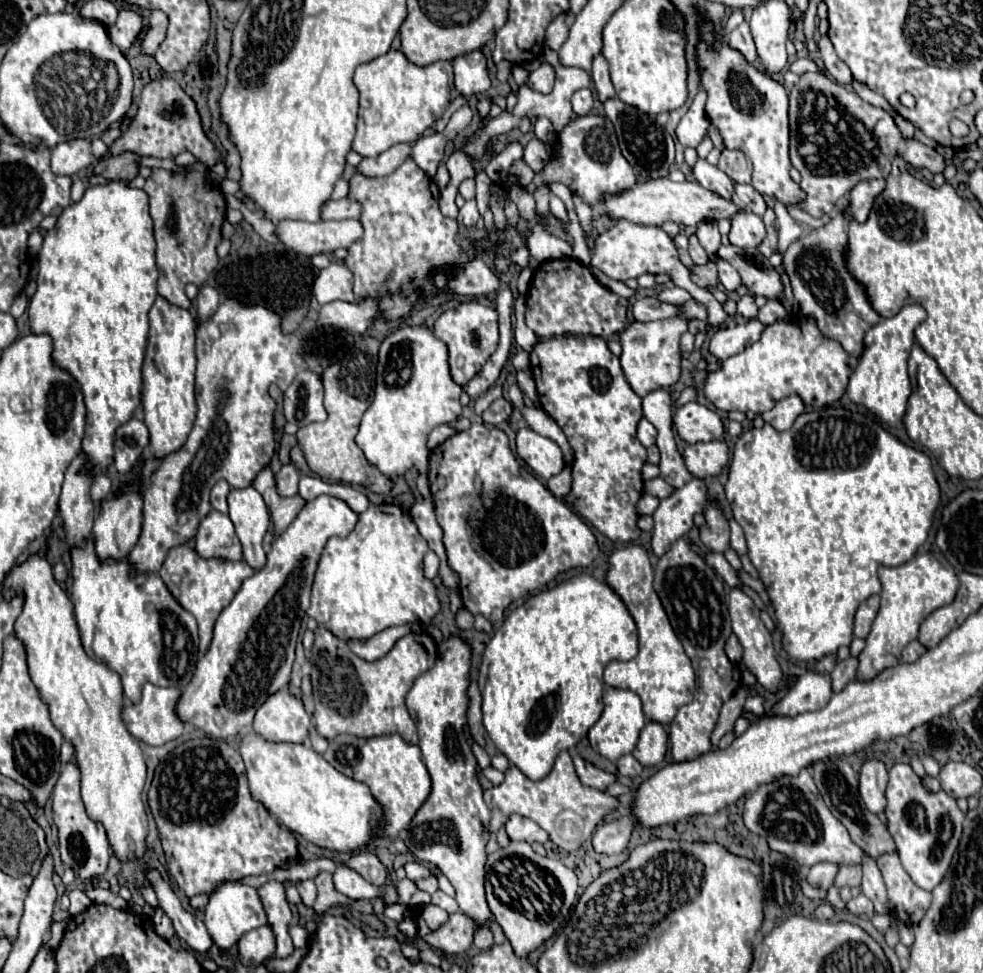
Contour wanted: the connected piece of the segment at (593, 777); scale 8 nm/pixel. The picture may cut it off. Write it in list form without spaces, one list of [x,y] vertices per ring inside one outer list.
[[[570,749],[570,755],[572,755],[574,767],[576,767],[576,775],[578,775],[578,779],[582,781],[582,785],[592,787],[592,789],[598,789],[598,791],[604,791],[610,783],[616,781],[616,775],[606,773],[606,771],[594,767],[592,763],[584,761],[574,749]]]

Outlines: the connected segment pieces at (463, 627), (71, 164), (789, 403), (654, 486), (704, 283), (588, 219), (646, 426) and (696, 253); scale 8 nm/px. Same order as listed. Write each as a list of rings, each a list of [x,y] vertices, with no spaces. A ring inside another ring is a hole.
[[[463,607],[457,612],[455,621],[461,631],[466,631],[473,627],[474,616]]]
[[[74,139],[60,143],[52,149],[52,173],[54,175],[80,175],[80,171],[88,169],[94,163],[94,155],[90,143],[84,139]]]
[[[790,395],[782,401],[778,401],[774,405],[774,409],[770,409],[768,413],[762,413],[762,419],[772,425],[776,431],[786,431],[792,427],[792,423],[796,421],[796,417],[804,413],[804,403],[798,395]]]
[[[656,477],[656,479],[644,483],[644,493],[650,493],[650,495],[654,495],[654,497],[658,497],[658,499],[668,497],[672,491],[674,491],[674,489],[672,489],[662,477]]]
[[[692,265],[690,271],[692,271],[692,281],[702,289],[712,289],[718,285],[716,269],[696,269],[696,265]]]
[[[574,195],[574,205],[576,205],[576,213],[578,213],[578,219],[582,223],[582,229],[586,235],[592,233],[592,209],[580,199]]]
[[[642,417],[638,423],[638,441],[644,447],[650,447],[656,443],[656,427],[646,417]]]
[[[690,235],[690,237],[688,237],[688,243],[690,243],[688,253],[690,253],[692,261],[694,261],[694,263],[698,263],[698,265],[704,265],[704,263],[708,261],[708,253],[706,253],[706,251],[704,251],[704,247],[698,243],[696,235]]]

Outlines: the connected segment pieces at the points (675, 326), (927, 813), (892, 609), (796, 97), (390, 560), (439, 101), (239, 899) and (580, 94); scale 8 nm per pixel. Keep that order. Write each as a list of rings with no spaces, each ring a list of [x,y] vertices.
[[[694,299],[682,305],[682,313],[676,317],[668,317],[662,321],[650,323],[632,323],[624,331],[620,331],[620,345],[622,345],[622,371],[630,383],[630,387],[640,395],[648,395],[654,389],[670,387],[680,379],[680,335],[688,331],[688,321],[692,319],[706,319],[706,309],[696,303]]]
[[[896,763],[890,769],[886,799],[888,799],[886,805],[888,831],[896,841],[900,861],[920,889],[932,891],[944,879],[952,863],[952,857],[958,849],[964,813],[958,809],[956,799],[946,795],[944,791],[938,793],[926,791],[920,777],[912,771],[910,765],[904,763]]]
[[[916,553],[908,563],[898,567],[880,567],[878,577],[882,583],[882,605],[874,619],[872,631],[866,637],[866,647],[858,655],[858,679],[870,679],[886,667],[898,663],[902,649],[918,637],[920,623],[938,607],[952,603],[958,591],[958,577],[954,567],[938,553]]]
[[[808,71],[808,73],[802,73],[802,75],[800,75],[800,81],[798,81],[798,83],[792,87],[792,91],[790,91],[790,113],[788,113],[788,115],[790,115],[790,161],[792,161],[792,165],[802,173],[800,189],[806,193],[806,197],[804,197],[796,207],[804,209],[804,211],[810,213],[812,217],[822,217],[822,215],[830,213],[830,211],[836,207],[836,201],[842,199],[844,195],[848,195],[848,191],[852,191],[852,187],[854,187],[856,183],[860,183],[860,181],[864,181],[864,179],[886,179],[888,173],[890,173],[890,165],[892,165],[892,161],[894,161],[896,155],[902,155],[902,157],[904,157],[912,167],[916,167],[916,169],[926,167],[926,169],[932,171],[934,175],[936,175],[936,173],[942,173],[942,171],[946,169],[946,159],[944,159],[936,149],[926,147],[926,145],[922,145],[922,143],[916,141],[916,139],[904,139],[904,137],[900,135],[900,131],[898,131],[894,119],[892,119],[884,109],[874,107],[874,105],[862,101],[854,91],[850,91],[850,89],[846,89],[844,85],[838,85],[836,81],[828,79],[824,73],[810,73],[810,71]]]
[[[370,505],[364,513],[358,515],[354,531],[344,539],[328,539],[328,545],[322,551],[314,587],[312,587],[312,605],[306,611],[308,617],[316,619],[320,627],[332,631],[338,639],[370,639],[372,635],[404,623],[428,623],[440,611],[438,591],[432,581],[422,573],[422,557],[428,545],[418,533],[412,517],[396,505]]]
[[[390,51],[356,67],[354,73],[354,85],[360,91],[360,111],[352,151],[362,157],[378,157],[396,143],[414,143],[436,119],[440,119],[450,101],[452,67],[448,61],[418,67],[410,63],[404,53]]]
[[[224,883],[216,893],[212,893],[210,903],[206,905],[204,925],[206,925],[214,945],[220,951],[228,951],[230,947],[234,947],[240,941],[240,937],[246,931],[268,925],[268,919],[266,919],[264,907],[262,907],[260,897],[258,897],[254,887],[248,887],[248,885],[242,885],[242,883]]]
[[[580,89],[572,95],[572,109],[576,115],[588,115],[592,109],[592,91],[590,89]]]

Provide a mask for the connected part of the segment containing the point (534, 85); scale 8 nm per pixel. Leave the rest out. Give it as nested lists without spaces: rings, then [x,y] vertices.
[[[540,63],[540,67],[530,73],[528,87],[534,89],[534,91],[538,91],[538,93],[542,93],[542,95],[548,95],[548,93],[552,93],[554,79],[556,79],[554,67],[550,63]]]

